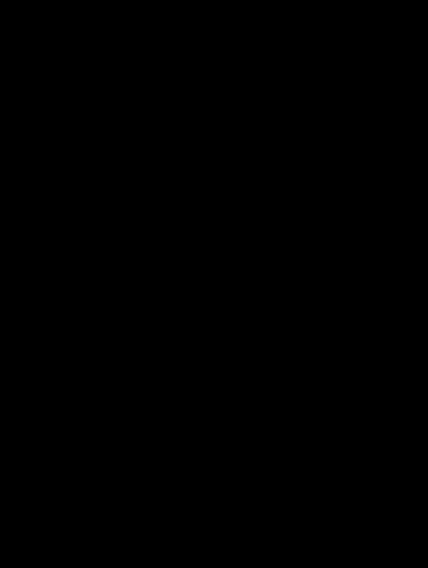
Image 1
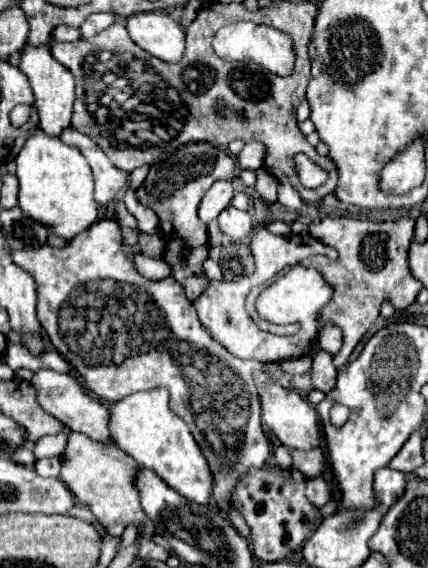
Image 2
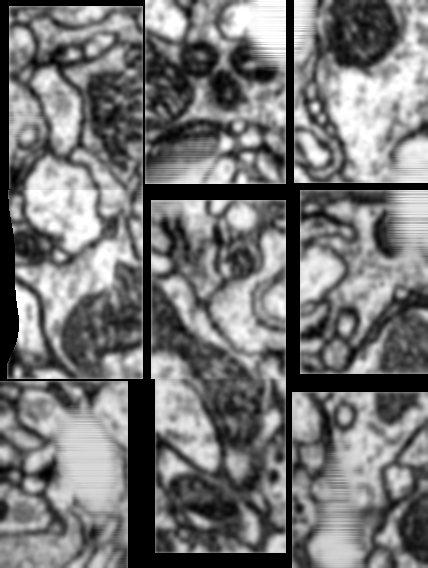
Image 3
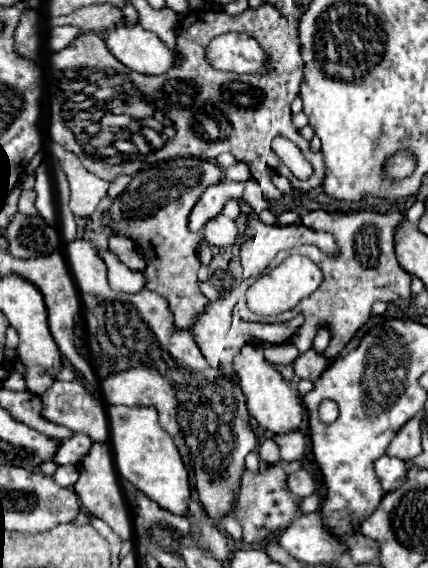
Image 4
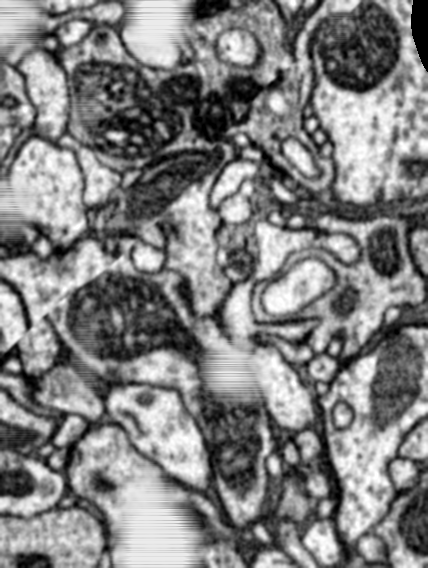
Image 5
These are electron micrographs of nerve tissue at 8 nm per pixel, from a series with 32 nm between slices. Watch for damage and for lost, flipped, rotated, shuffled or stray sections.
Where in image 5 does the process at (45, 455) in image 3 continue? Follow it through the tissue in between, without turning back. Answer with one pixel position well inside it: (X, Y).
(71, 430)

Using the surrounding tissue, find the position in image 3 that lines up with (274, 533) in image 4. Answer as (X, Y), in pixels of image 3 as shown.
(297, 539)

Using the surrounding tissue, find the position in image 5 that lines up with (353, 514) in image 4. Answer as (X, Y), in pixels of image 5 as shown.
(367, 516)

